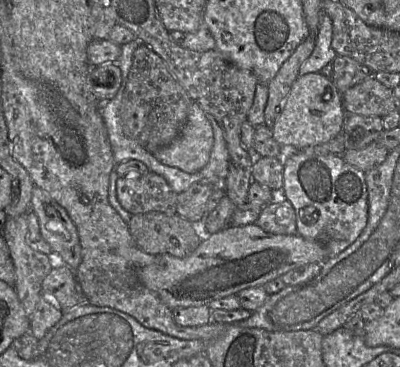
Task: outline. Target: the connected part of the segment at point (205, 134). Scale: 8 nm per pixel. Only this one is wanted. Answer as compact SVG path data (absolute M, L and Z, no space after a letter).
M193 101L178 137L153 155L162 164L196 173L208 163L213 144L214 133L206 112Z

